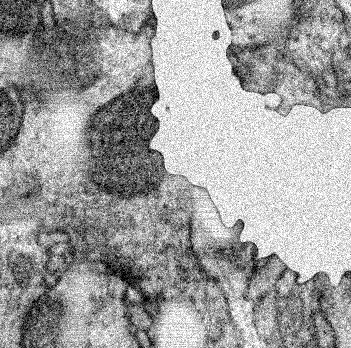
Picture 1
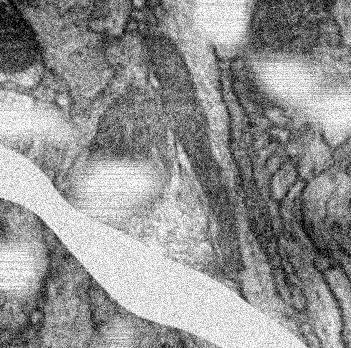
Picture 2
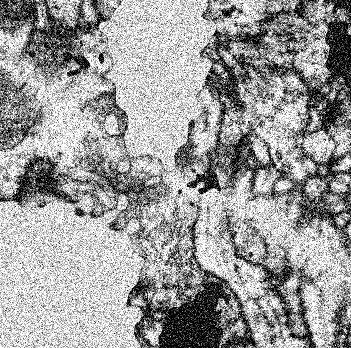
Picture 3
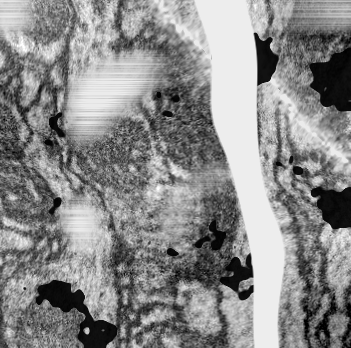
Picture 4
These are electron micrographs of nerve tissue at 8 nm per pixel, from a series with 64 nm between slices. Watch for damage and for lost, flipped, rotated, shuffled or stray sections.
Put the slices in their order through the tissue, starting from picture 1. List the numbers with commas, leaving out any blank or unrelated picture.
1, 3, 2, 4

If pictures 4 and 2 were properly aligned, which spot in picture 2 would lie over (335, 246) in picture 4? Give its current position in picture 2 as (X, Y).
(289, 240)

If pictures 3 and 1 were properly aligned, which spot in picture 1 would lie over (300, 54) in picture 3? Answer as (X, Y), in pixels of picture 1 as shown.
(297, 53)

